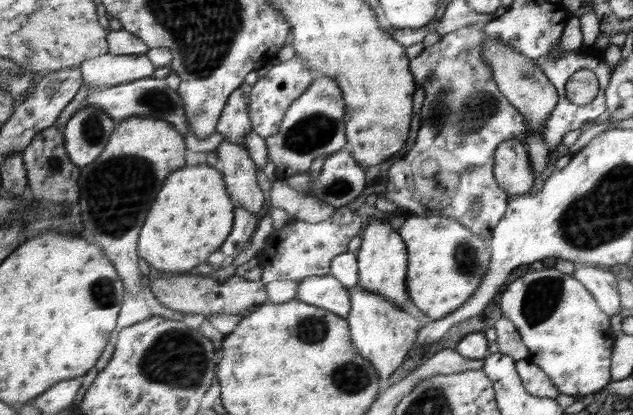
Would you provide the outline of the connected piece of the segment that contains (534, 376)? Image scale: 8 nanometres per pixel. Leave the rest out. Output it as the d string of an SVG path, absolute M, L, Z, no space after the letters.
M523 359L515 361L516 371L521 378L523 389L539 398L556 399L561 393L549 377L536 364Z

